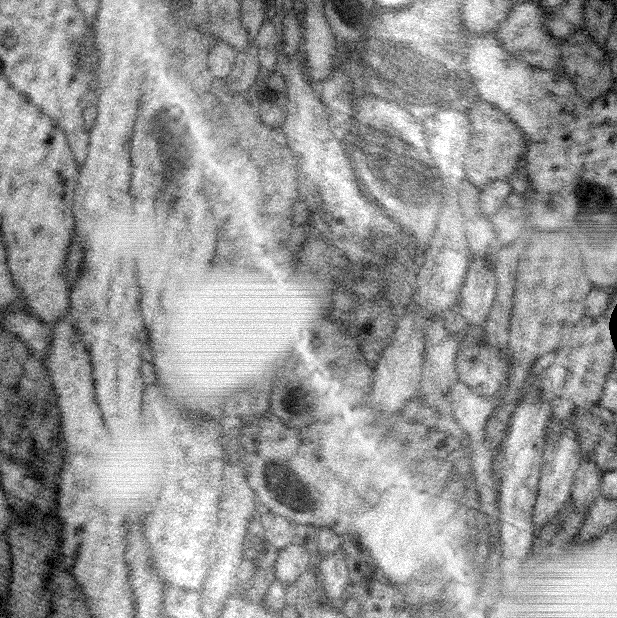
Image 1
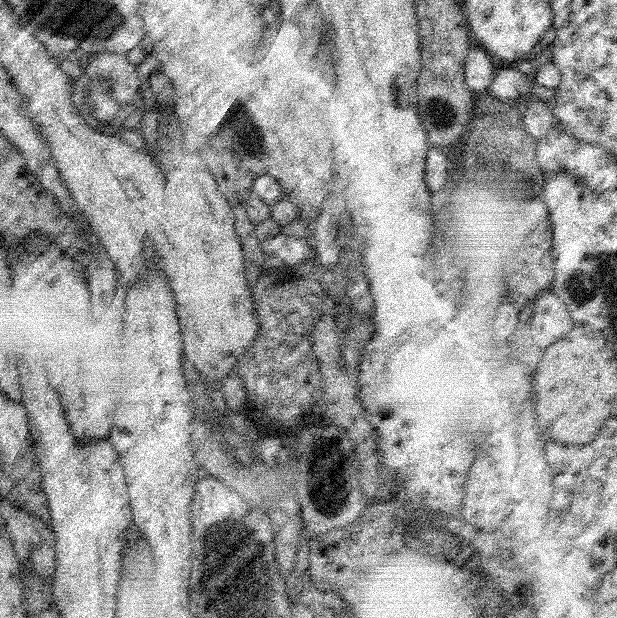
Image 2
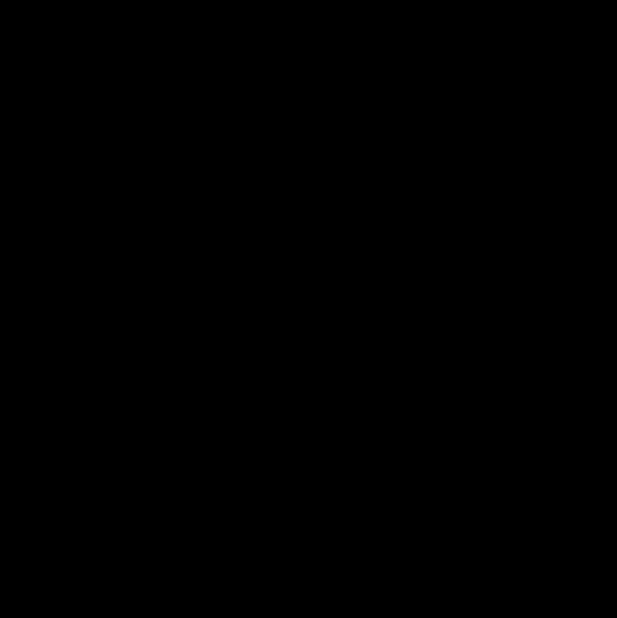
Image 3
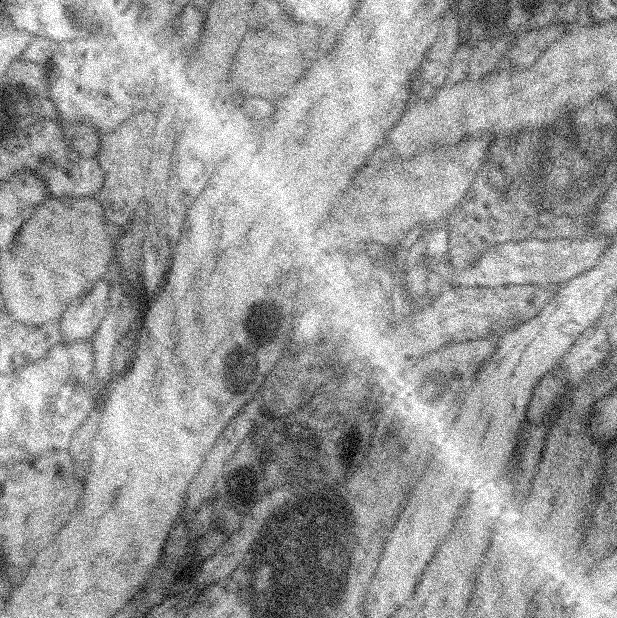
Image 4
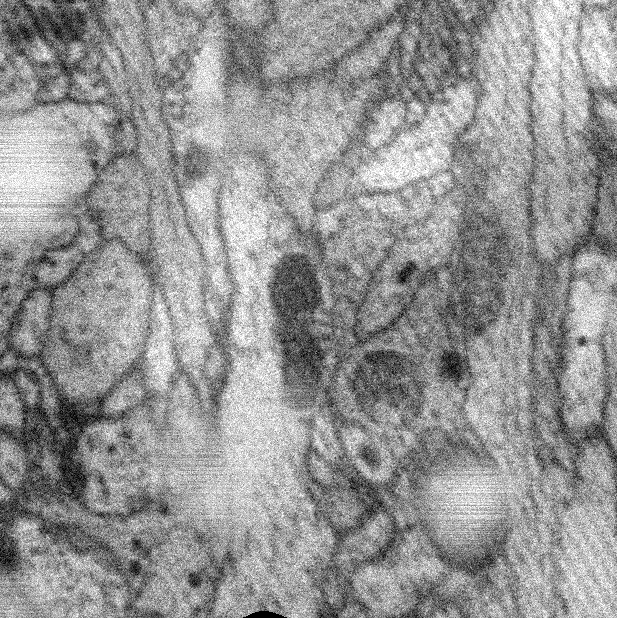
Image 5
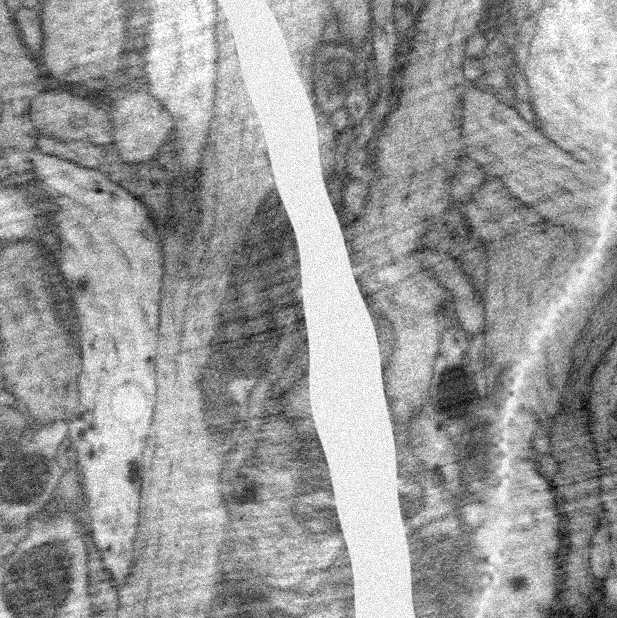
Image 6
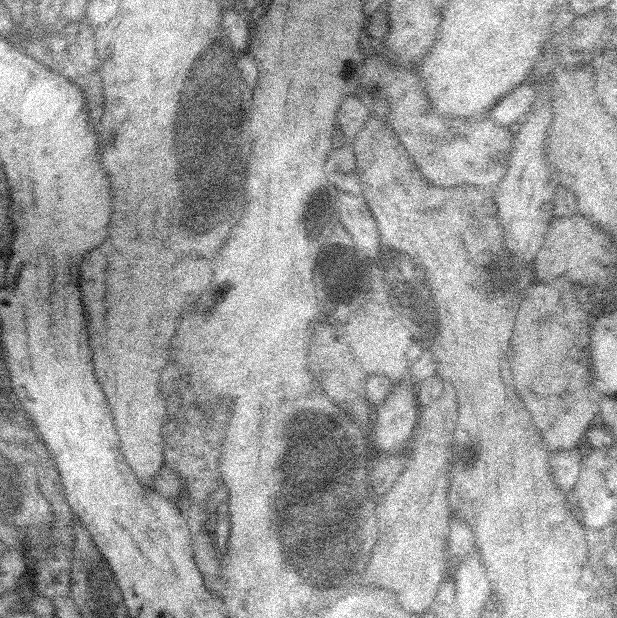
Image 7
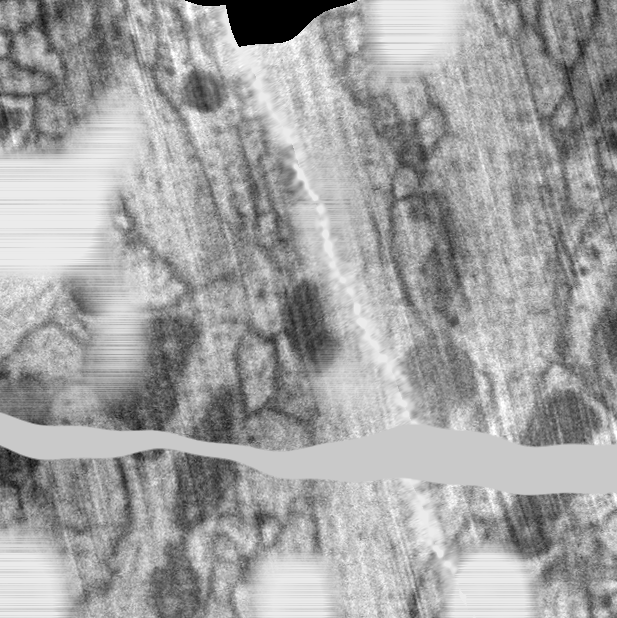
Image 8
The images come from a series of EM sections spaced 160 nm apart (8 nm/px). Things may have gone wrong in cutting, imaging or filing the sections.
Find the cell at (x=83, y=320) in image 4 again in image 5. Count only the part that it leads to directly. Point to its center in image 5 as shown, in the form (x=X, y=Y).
(x=129, y=392)

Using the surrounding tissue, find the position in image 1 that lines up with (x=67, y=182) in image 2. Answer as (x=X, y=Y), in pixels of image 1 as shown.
(x=49, y=61)

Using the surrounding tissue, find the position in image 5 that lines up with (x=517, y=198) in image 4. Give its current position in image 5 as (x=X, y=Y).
(x=454, y=38)

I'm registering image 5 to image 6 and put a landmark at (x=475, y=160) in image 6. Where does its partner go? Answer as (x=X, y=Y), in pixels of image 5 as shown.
(x=311, y=69)

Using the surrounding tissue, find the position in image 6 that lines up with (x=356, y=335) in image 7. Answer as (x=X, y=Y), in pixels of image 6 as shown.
(x=464, y=448)

